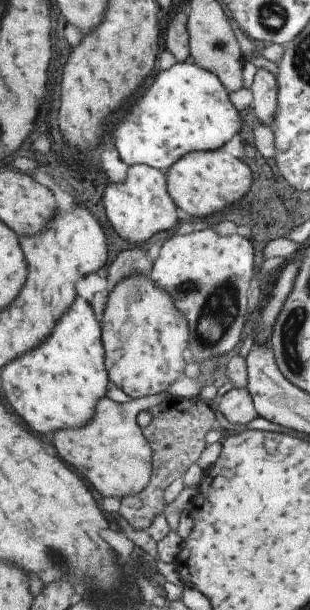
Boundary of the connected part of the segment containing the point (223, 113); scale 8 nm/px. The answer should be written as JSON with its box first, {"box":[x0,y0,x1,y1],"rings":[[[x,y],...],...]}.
{"box":[111,60,243,172],"rings":[[[192,60],[178,61],[168,70],[160,71],[151,86],[143,91],[145,94],[141,94],[135,102],[130,103],[125,117],[114,122],[114,129],[111,130],[115,148],[129,167],[145,164],[167,172],[191,152],[223,150],[243,127],[241,110],[233,103],[231,93],[221,78]]]}

